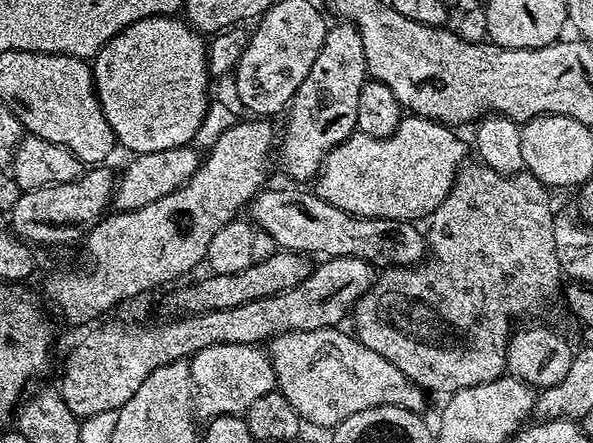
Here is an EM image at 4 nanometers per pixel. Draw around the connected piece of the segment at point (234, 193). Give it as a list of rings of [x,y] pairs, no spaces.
[[[265,118],[245,119],[233,122],[230,128],[225,128],[218,134],[217,141],[209,148],[209,156],[207,152],[193,177],[182,188],[139,210],[106,214],[92,225],[83,237],[85,265],[74,272],[53,272],[46,278],[48,307],[53,307],[69,324],[92,325],[96,316],[111,311],[116,304],[121,304],[132,296],[141,296],[160,284],[172,285],[185,278],[180,276],[187,275],[197,263],[202,263],[207,254],[207,246],[211,246],[211,238],[215,238],[215,234],[219,234],[219,230],[227,226],[227,222],[238,219],[240,212],[237,211],[240,208],[242,211],[266,187],[268,181],[265,179],[269,176],[269,159],[272,156],[274,159],[275,156],[275,136],[273,140],[273,128],[269,125],[272,123]]]

